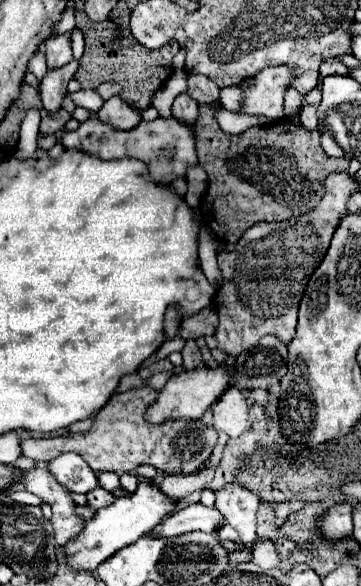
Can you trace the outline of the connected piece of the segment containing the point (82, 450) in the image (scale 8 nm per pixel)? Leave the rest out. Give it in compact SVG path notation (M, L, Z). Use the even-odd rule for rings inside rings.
M140 386L114 394L106 408L94 418L88 432L64 434L50 438L26 438L22 440L22 454L36 462L50 462L60 454L76 452L94 472L132 472L140 464L150 464L164 474L192 474L208 462L218 434L212 426L204 426L200 420L166 420L162 424L150 424L144 420L144 412L156 402L158 390L152 386Z

